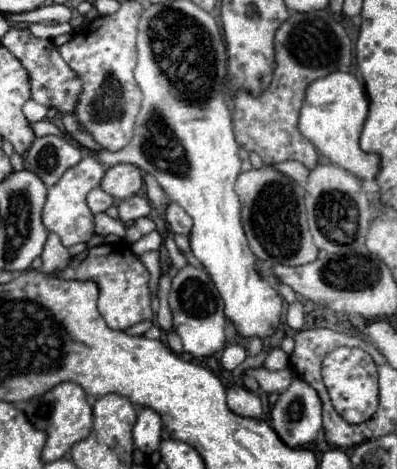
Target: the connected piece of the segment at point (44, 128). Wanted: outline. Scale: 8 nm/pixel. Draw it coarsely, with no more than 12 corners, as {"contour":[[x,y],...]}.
{"contour":[[40,120],[32,124],[36,136],[62,136],[74,148],[82,148],[78,140],[68,136],[50,120]]}

